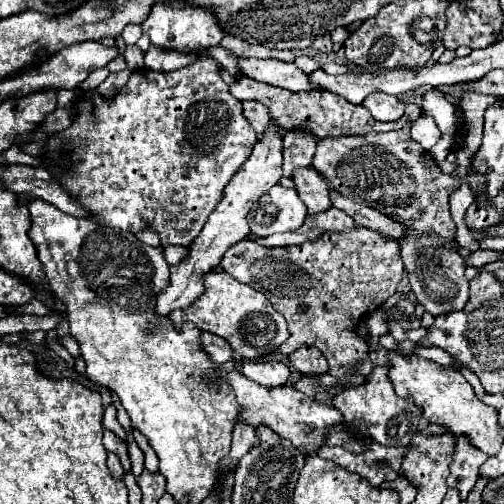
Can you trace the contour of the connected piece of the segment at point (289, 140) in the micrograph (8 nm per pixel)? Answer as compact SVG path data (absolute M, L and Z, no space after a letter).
M288 131L284 135L284 177L292 179L296 167L310 167L316 151L316 139L308 133Z

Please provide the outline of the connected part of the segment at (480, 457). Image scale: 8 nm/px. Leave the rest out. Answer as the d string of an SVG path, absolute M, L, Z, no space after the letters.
M466 439L456 441L456 453L448 475L448 487L458 489L462 501L468 497L468 493L476 485L478 469L486 459L488 457L482 451L476 451L476 447L472 447Z

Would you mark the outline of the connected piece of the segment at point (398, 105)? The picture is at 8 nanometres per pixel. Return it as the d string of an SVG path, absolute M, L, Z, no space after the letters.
M372 93L362 103L376 121L396 121L404 115L404 103L396 95Z

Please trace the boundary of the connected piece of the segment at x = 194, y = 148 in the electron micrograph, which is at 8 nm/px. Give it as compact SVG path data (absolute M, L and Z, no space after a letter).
M200 49L198 59L178 71L134 71L130 75L130 79L126 83L126 87L122 87L120 93L114 99L104 99L98 93L90 93L94 97L84 97L78 101L78 117L74 119L72 127L68 127L66 131L62 131L58 137L52 137L48 143L48 159L60 159L62 151L64 155L72 161L68 171L56 171L50 169L60 183L64 183L64 187L68 187L68 191L72 191L72 195L76 195L76 199L80 199L84 203L84 207L88 207L92 211L92 219L100 225L110 225L122 231L130 231L130 233L138 233L142 229L154 229L160 235L160 241L164 243L164 247L168 245L182 245L188 247L188 243L192 243L192 239L196 239L196 235L202 231L208 215L216 209L216 205L220 203L220 199L224 197L224 187L230 183L232 175L242 167L242 163L252 155L252 149L256 145L256 133L252 131L252 125L248 123L248 119L242 113L242 101L236 99L228 89L228 85L224 83L224 79L218 75L222 71L222 65L212 59L204 49Z

